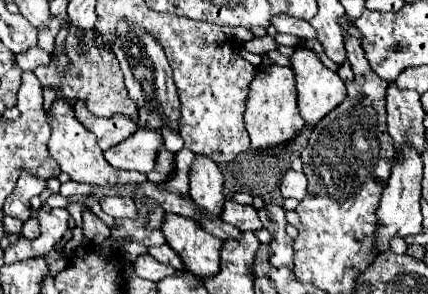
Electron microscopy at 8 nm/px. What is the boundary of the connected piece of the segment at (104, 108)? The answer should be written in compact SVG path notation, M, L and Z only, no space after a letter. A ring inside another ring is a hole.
M71 24L67 42L65 42L65 52L71 58L71 66L65 74L59 74L53 66L39 66L35 70L35 76L41 80L43 86L55 86L67 100L85 100L87 108L95 112L95 116L113 116L113 114L125 114L137 122L137 106L127 98L125 86L123 86L123 74L119 68L119 62L111 50L103 50L95 44L95 32L85 32L83 36L79 30ZM79 40L85 42L85 50L79 50Z

